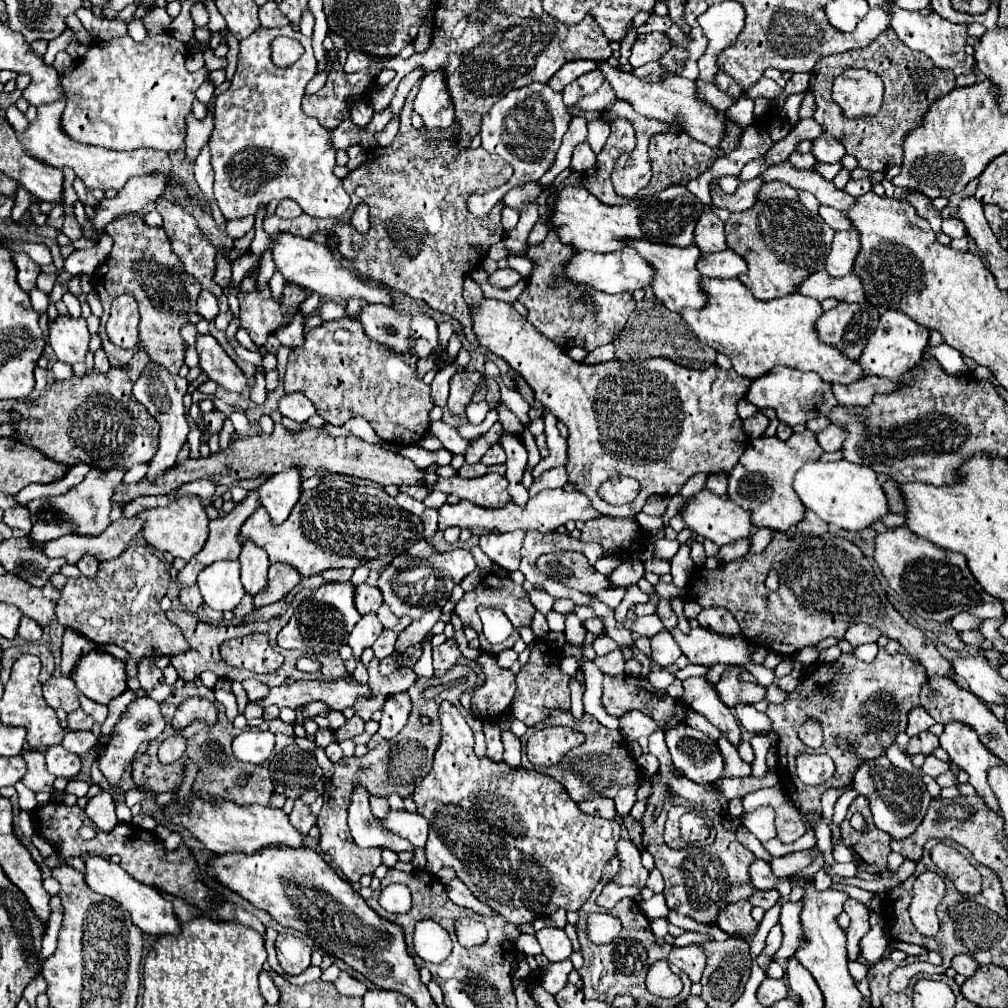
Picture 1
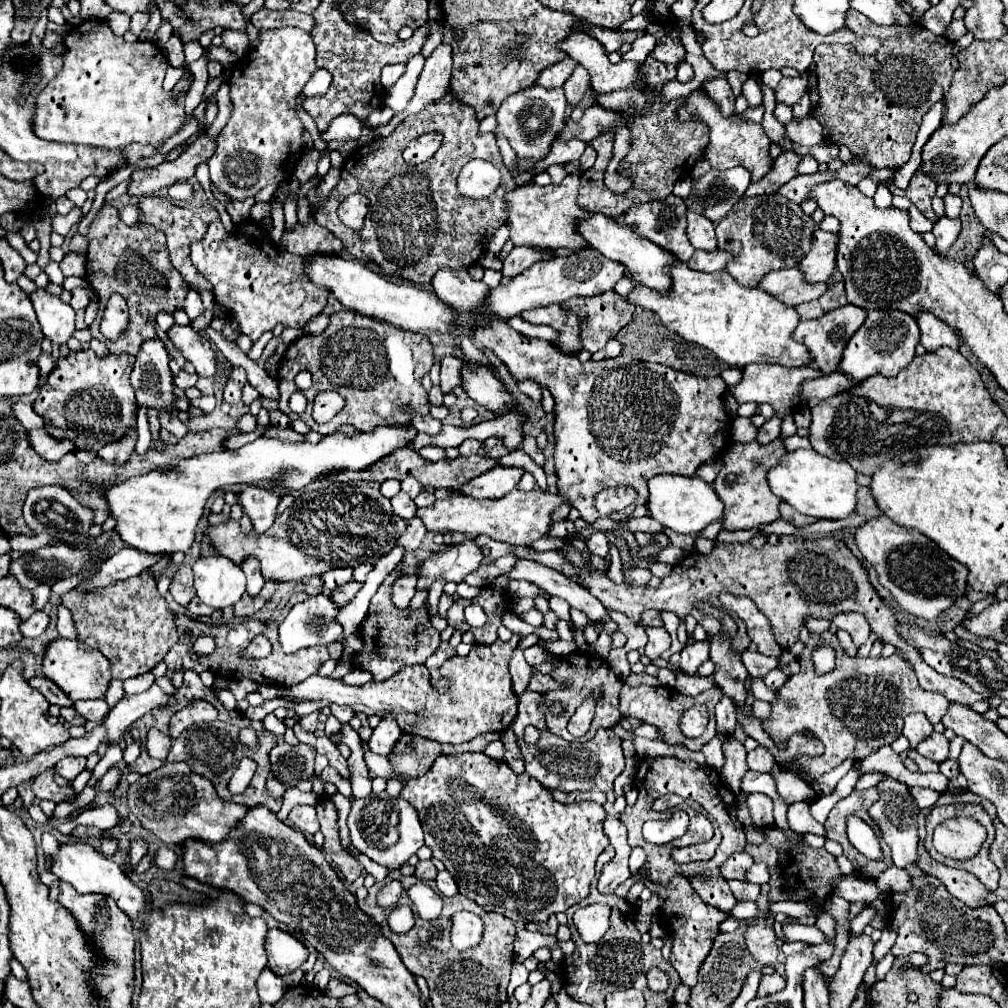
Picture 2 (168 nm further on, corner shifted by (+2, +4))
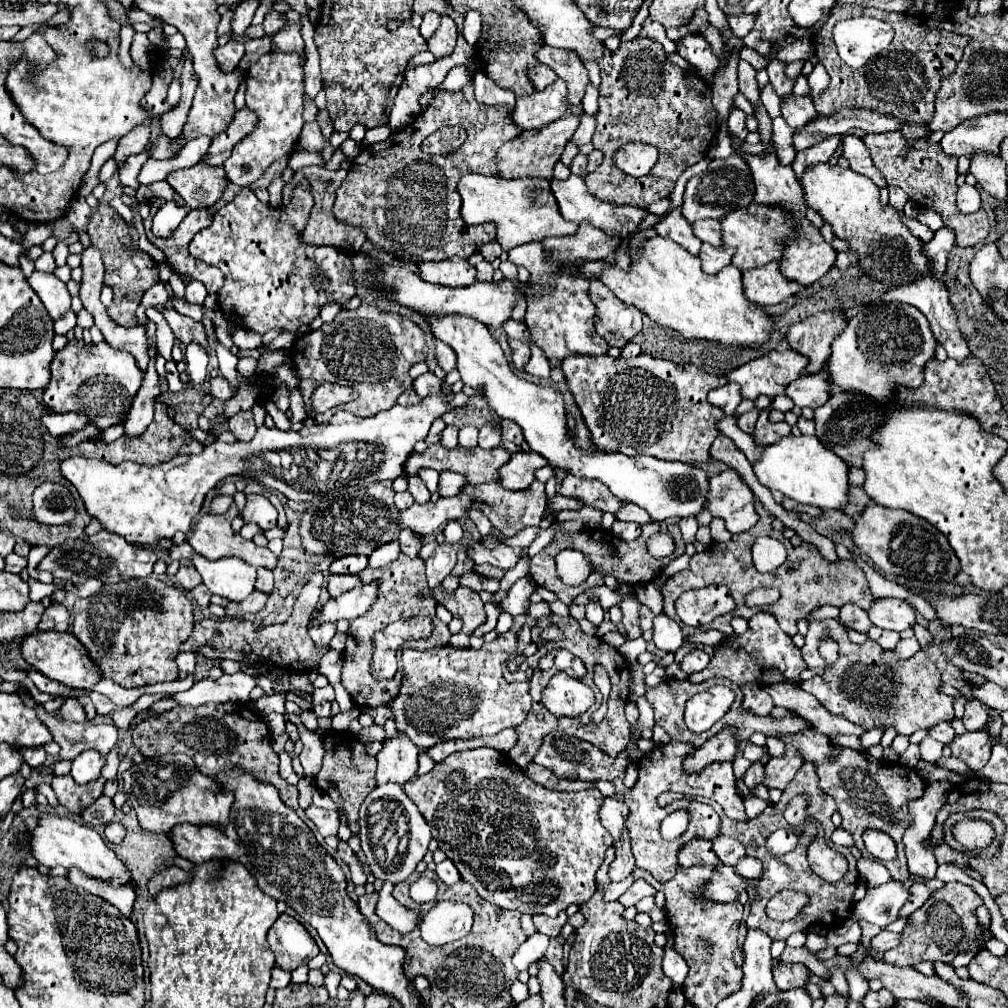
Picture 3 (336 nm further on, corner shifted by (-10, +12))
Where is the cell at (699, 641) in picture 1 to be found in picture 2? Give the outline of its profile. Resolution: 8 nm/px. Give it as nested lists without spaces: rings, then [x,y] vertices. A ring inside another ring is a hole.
[[[693,642],[687,648],[681,650],[681,672],[683,674],[695,674],[699,664],[703,664],[709,658],[709,642]]]

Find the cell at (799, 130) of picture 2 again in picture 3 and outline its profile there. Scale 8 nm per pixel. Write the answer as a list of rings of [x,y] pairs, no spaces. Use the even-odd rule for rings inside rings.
[[[785,96],[781,102],[781,116],[791,128],[803,128],[807,122],[815,122],[819,114],[809,96]]]

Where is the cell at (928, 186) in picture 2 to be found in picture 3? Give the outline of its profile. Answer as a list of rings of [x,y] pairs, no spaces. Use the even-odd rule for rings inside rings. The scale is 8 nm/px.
[[[883,132],[883,134],[867,134],[863,142],[871,152],[873,164],[883,174],[887,186],[899,186],[903,188],[913,202],[917,202],[919,208],[933,208],[943,216],[943,222],[947,228],[955,230],[957,244],[959,246],[975,246],[977,242],[983,242],[989,232],[989,220],[985,212],[975,214],[963,214],[955,206],[955,194],[957,194],[957,158],[951,158],[943,154],[939,144],[929,146],[925,140],[919,140],[917,146],[909,146],[903,142],[903,136],[899,132]]]

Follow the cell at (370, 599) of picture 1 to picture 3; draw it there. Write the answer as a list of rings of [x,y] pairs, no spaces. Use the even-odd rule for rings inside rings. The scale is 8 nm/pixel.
[[[331,574],[329,576],[329,594],[333,598],[337,598],[337,596],[345,594],[347,590],[359,586],[359,584],[361,584],[359,582],[359,576],[339,576],[339,574]]]

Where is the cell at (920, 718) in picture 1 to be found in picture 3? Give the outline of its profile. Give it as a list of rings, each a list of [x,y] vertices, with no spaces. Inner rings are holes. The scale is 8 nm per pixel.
[[[937,722],[935,726],[927,728],[927,734],[929,734],[931,738],[943,742],[943,744],[949,744],[949,742],[953,740],[953,736],[955,736],[951,722]]]

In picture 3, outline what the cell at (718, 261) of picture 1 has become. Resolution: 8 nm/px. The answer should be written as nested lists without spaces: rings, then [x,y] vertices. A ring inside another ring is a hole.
[[[703,244],[701,252],[699,252],[699,258],[701,258],[701,264],[703,264],[701,268],[707,274],[715,274],[717,270],[731,264],[731,256],[733,256],[733,250],[727,250],[725,246],[715,248],[711,244]]]

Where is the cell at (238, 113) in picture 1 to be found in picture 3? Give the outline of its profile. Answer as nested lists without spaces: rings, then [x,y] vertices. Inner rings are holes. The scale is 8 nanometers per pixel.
[[[269,52],[261,56],[245,74],[247,108],[259,118],[253,132],[235,144],[231,156],[223,164],[229,182],[251,186],[275,162],[291,154],[303,128],[303,98],[305,98],[305,54],[299,52]]]

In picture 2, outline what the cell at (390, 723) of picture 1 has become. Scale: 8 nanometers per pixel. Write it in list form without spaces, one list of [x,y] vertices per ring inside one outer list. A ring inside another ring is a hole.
[[[385,714],[379,726],[373,730],[373,736],[369,738],[369,748],[375,754],[389,756],[399,736],[401,734],[399,734],[399,726],[395,726],[395,718],[391,718],[391,714]]]

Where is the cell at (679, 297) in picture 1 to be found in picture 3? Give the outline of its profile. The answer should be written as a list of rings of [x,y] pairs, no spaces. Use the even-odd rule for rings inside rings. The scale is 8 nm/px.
[[[571,174],[565,182],[559,182],[559,180],[551,180],[551,190],[557,198],[557,204],[559,204],[559,210],[561,210],[561,216],[565,220],[571,220],[571,222],[591,222],[591,226],[599,226],[599,230],[603,230],[605,234],[611,234],[611,238],[619,238],[621,242],[629,236],[635,234],[635,230],[639,230],[639,224],[643,222],[643,218],[647,216],[647,210],[643,208],[635,208],[635,206],[617,206],[617,204],[611,204],[611,202],[603,202],[603,200],[597,200],[595,196],[591,196],[587,192],[587,186],[583,182],[581,176],[575,176]]]

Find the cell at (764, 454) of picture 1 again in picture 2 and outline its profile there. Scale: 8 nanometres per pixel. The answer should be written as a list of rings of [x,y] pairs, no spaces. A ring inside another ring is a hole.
[[[781,438],[761,446],[755,440],[747,444],[735,444],[723,454],[723,468],[717,474],[711,488],[723,502],[723,530],[735,532],[735,530],[749,530],[755,526],[769,524],[779,518],[779,498],[767,490],[767,470],[779,462],[779,458],[785,454],[785,448],[781,444]]]

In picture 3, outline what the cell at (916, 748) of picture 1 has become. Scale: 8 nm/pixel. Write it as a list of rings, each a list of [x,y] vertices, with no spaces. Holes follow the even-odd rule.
[[[979,730],[979,732],[965,732],[961,736],[955,736],[953,742],[949,742],[949,748],[953,756],[961,758],[963,762],[969,764],[971,770],[977,772],[987,764],[993,744],[995,742],[989,738],[987,730]]]

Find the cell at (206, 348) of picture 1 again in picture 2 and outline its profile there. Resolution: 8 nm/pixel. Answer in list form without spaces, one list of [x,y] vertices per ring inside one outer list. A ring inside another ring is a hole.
[[[173,324],[167,336],[173,342],[173,346],[183,354],[183,358],[195,366],[197,376],[213,378],[217,374],[215,354],[205,336],[195,334],[191,326],[179,326],[179,324]]]

